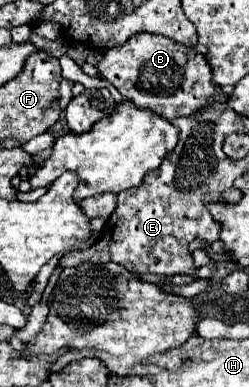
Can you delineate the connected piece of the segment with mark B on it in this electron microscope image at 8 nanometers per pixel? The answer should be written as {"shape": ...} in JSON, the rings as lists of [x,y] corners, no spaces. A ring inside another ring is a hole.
{"shape":[[[133,35],[131,39],[127,39],[123,47],[103,53],[103,59],[97,63],[97,75],[99,79],[105,79],[111,85],[115,85],[117,91],[125,99],[129,99],[135,107],[149,109],[167,121],[175,117],[195,115],[201,107],[211,105],[215,99],[217,101],[229,99],[229,95],[225,95],[219,87],[211,87],[211,69],[207,67],[207,61],[203,59],[203,55],[199,55],[195,49],[181,47],[173,39],[167,39],[163,35]]]}

